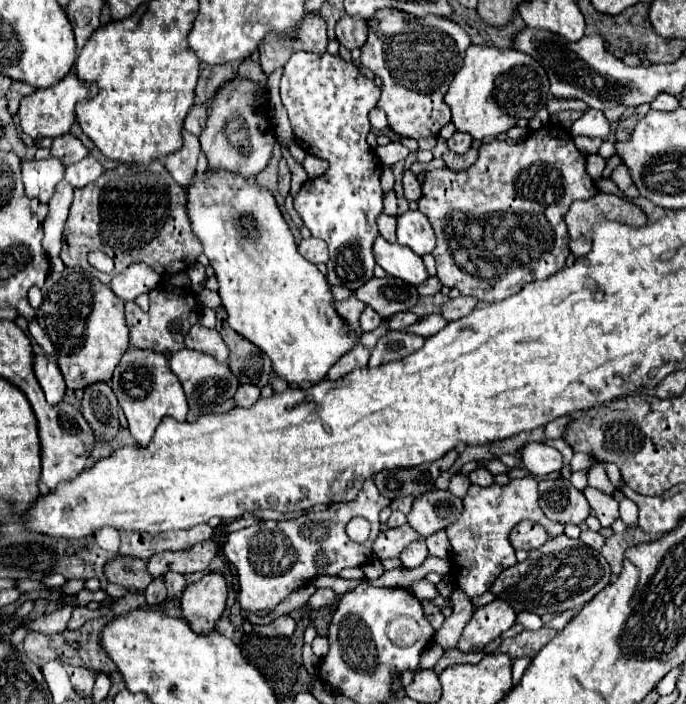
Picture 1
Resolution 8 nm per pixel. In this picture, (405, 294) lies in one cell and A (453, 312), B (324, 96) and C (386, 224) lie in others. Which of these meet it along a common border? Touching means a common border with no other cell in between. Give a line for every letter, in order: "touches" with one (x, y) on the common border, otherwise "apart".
A: apart
B: touches (363, 283)
C: apart

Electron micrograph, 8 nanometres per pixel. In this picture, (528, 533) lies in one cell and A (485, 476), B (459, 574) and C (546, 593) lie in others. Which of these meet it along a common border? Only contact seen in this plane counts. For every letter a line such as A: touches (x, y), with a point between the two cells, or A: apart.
A: apart
B: touches (527, 520)
C: touches (540, 546)

